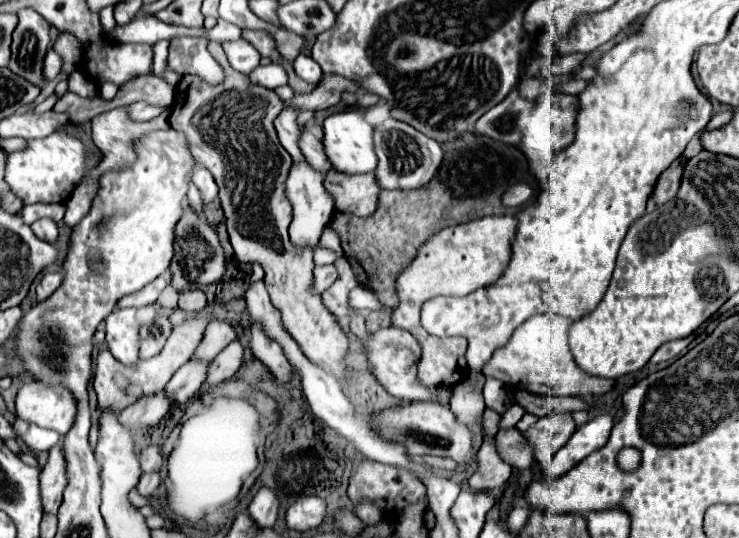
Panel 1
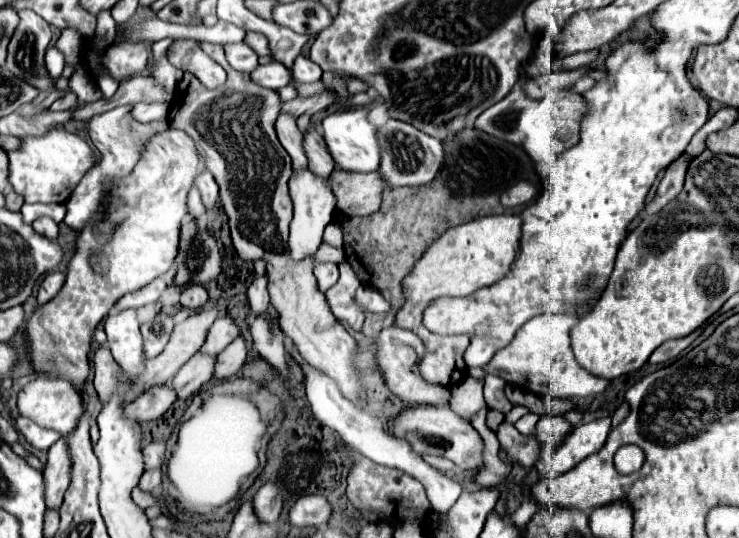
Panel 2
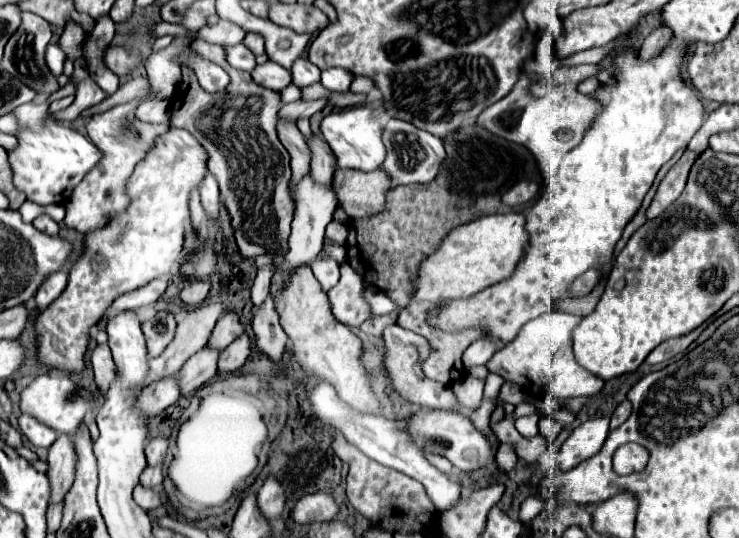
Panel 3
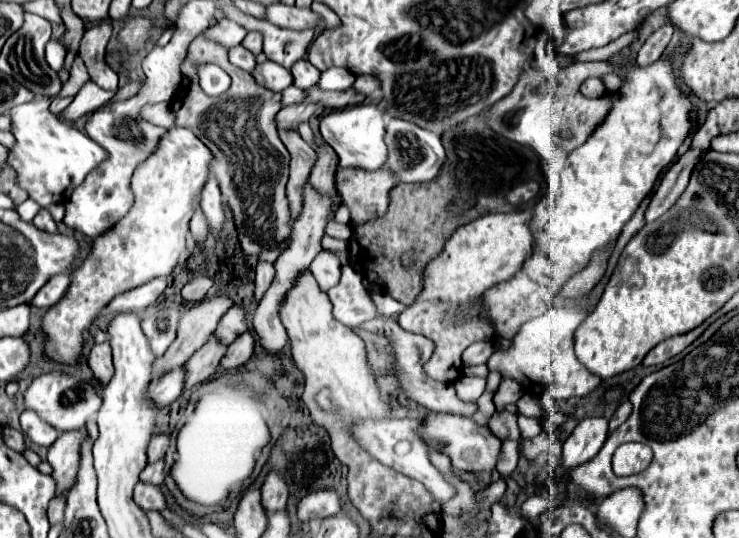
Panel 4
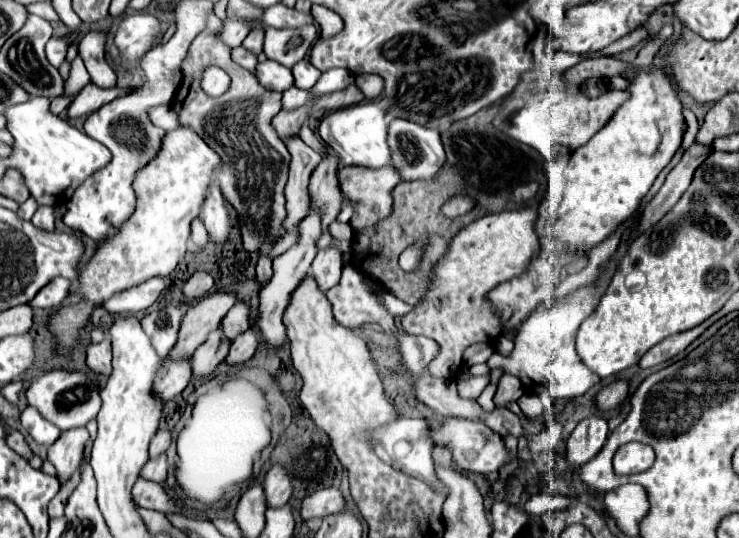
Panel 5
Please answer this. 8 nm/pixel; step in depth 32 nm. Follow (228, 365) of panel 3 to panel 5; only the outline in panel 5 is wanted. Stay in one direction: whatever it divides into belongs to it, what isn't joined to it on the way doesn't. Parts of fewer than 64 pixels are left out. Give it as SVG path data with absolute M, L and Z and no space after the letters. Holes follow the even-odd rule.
M248 328L246 332L242 332L234 342L232 342L232 348L230 348L230 354L226 358L228 364L238 364L238 362L246 362L254 356L256 348L258 348L258 334L254 328Z

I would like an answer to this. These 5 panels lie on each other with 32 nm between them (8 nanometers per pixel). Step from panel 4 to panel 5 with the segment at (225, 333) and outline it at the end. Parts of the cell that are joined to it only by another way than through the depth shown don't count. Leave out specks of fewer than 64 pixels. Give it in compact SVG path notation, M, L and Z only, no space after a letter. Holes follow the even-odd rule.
M240 300L234 304L234 308L228 312L228 316L224 316L222 330L230 340L234 340L240 332L244 332L248 328L250 328L250 304Z

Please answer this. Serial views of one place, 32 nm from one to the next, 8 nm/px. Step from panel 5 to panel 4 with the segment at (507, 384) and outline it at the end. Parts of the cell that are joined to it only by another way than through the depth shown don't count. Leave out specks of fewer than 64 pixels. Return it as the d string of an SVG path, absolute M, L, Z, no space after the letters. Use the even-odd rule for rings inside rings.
M504 378L494 394L494 404L496 411L501 412L506 404L516 404L518 398L524 394L522 386L514 378Z

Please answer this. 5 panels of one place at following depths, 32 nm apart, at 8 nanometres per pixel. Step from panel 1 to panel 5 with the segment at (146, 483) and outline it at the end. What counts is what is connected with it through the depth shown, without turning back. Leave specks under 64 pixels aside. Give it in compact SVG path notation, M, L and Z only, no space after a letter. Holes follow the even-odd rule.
M160 454L156 458L150 458L144 464L142 472L140 472L142 478L154 480L154 482L164 482L166 480L166 474L168 474L168 458L166 458L166 454Z

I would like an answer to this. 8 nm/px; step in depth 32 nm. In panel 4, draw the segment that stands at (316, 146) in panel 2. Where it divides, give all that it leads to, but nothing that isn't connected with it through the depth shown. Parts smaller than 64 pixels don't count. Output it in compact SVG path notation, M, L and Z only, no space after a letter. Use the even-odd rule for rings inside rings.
M318 142L318 160L312 168L312 174L310 174L310 184L316 192L320 192L322 196L330 198L332 202L332 208L330 208L330 214L328 214L328 220L334 220L334 214L336 210L340 208L342 200L340 200L340 194L336 190L336 170L338 170L338 156L336 152L326 144L326 142Z

